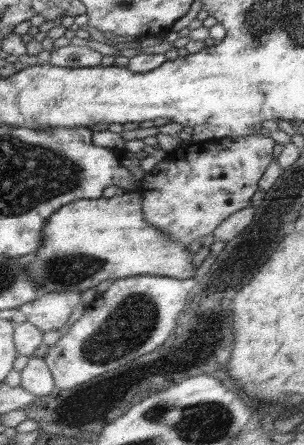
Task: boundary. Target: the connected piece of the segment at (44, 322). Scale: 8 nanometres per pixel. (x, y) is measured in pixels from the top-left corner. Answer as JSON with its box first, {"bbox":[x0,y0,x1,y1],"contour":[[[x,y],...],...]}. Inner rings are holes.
{"bbox":[26,291,80,332],"contour":[[[76,291],[41,295],[32,301],[26,321],[43,332],[56,330],[70,317],[70,313],[78,305],[79,299],[80,292]]]}

